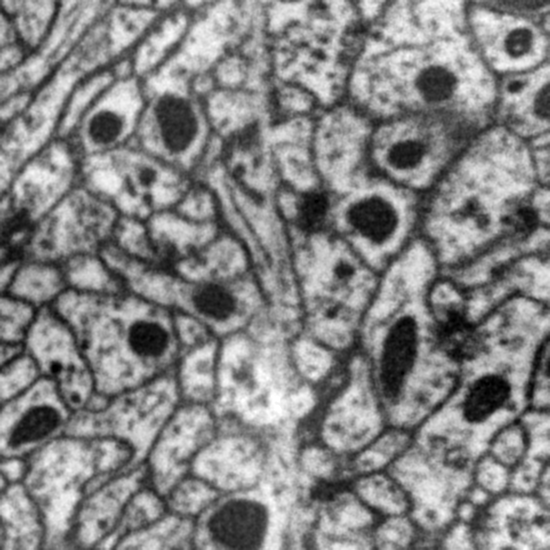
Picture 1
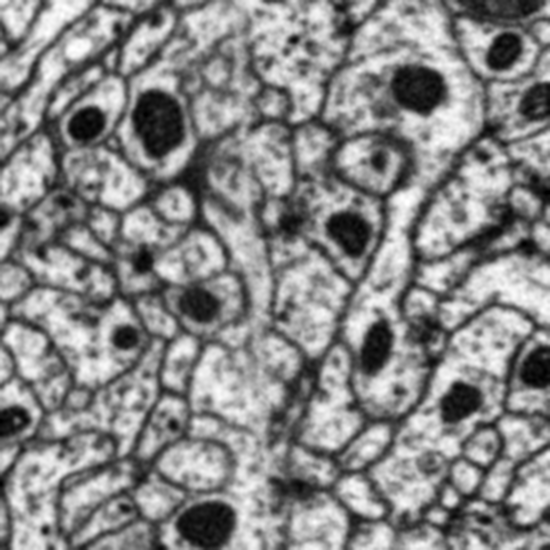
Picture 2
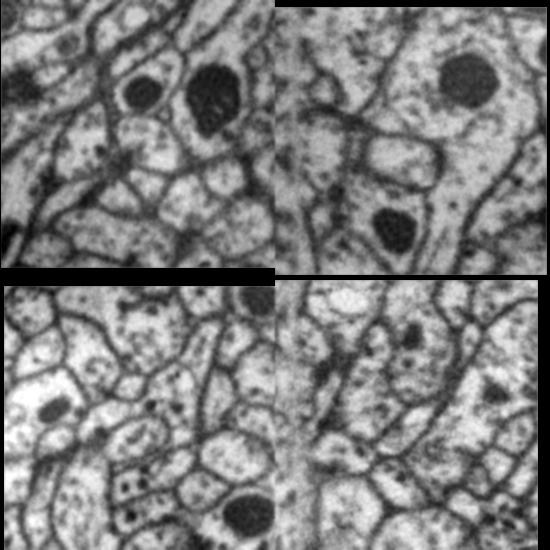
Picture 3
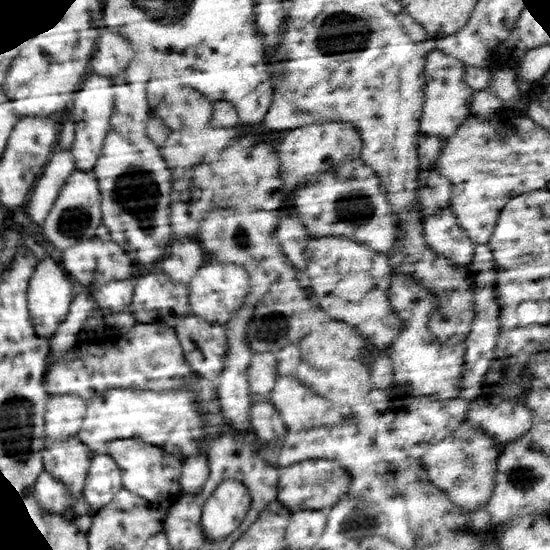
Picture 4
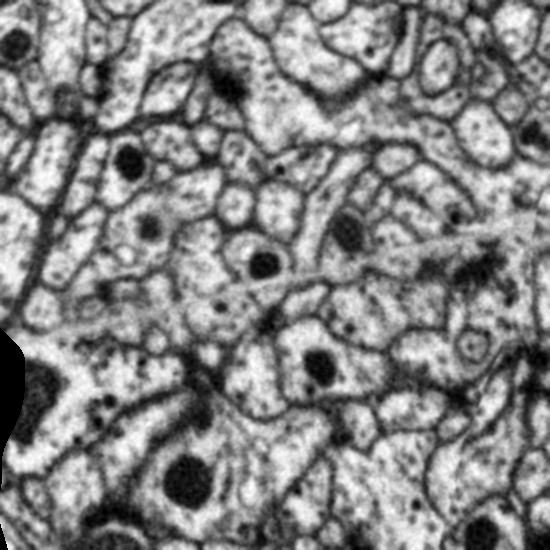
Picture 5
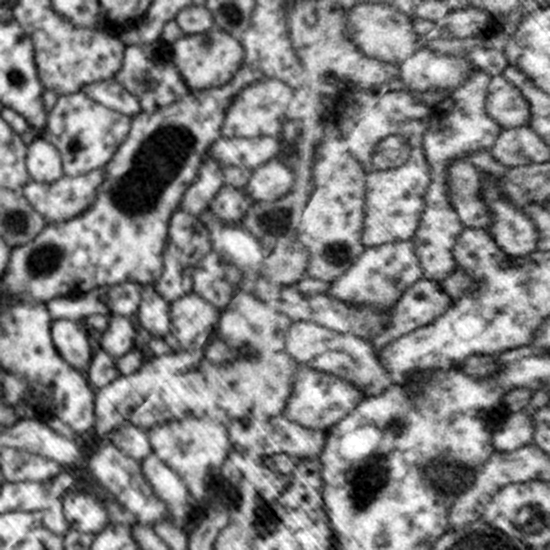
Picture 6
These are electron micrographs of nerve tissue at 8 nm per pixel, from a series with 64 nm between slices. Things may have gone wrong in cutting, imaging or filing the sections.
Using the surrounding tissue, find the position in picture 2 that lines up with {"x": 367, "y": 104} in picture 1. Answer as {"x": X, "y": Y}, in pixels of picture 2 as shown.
{"x": 349, "y": 107}

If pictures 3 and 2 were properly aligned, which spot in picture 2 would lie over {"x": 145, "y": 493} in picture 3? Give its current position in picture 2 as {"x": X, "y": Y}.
{"x": 98, "y": 504}

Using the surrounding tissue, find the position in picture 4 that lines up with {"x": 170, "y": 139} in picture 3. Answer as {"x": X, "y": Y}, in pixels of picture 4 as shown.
{"x": 119, "y": 251}

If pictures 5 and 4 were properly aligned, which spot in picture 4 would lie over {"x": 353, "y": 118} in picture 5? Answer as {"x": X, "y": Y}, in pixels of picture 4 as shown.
{"x": 200, "y": 408}

